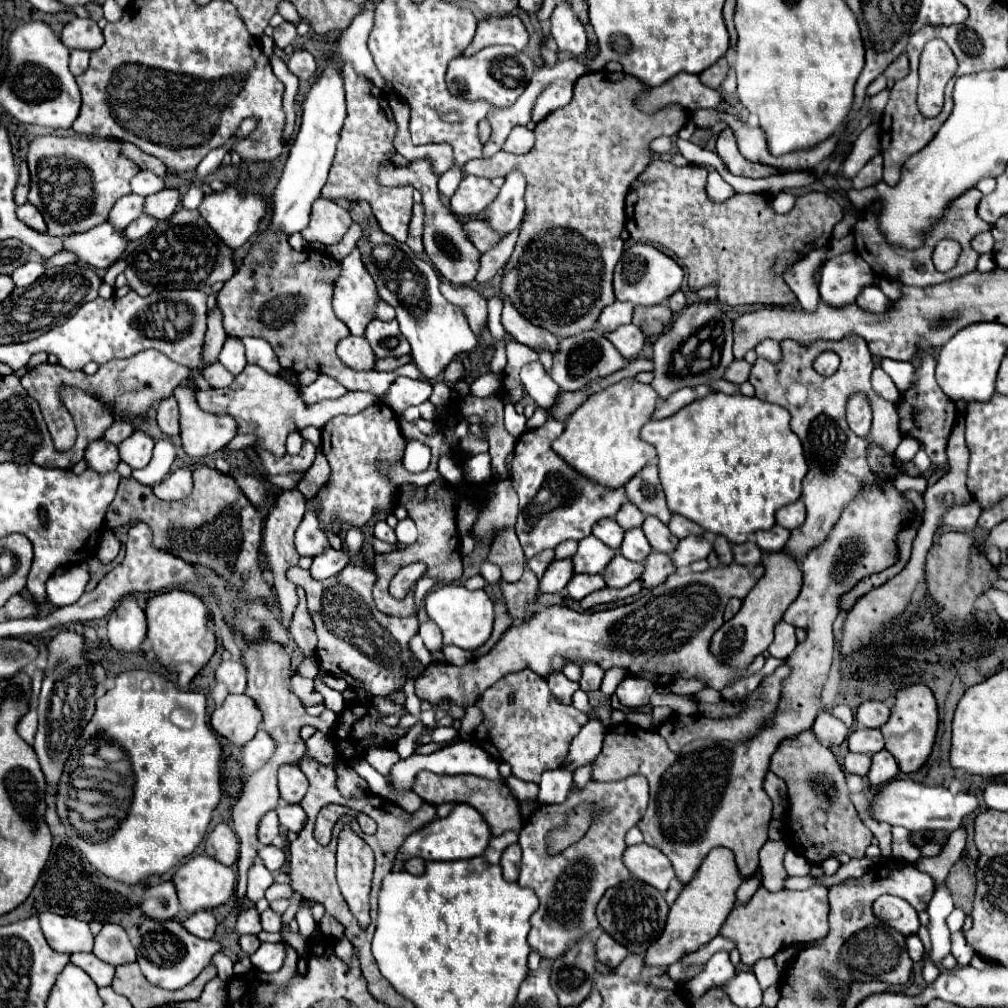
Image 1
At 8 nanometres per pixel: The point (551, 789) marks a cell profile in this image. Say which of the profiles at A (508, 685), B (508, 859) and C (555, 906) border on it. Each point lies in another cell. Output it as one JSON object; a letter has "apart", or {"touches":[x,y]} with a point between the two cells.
{"A":{"touches":[546,770]},"B":"apart","C":{"touches":[560,802]}}

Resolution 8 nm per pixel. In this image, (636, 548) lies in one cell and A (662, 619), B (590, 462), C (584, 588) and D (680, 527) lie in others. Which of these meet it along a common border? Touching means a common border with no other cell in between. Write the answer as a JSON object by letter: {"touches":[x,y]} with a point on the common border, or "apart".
{"A":"apart","B":"apart","C":"apart","D":"apart"}

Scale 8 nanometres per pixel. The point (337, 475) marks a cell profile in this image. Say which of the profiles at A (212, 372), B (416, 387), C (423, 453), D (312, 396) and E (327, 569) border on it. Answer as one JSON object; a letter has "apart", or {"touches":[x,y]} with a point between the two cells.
{"A":"apart","B":{"touches":[391,408]},"C":{"touches":[403,452]},"D":"apart","E":{"touches":[321,551]}}

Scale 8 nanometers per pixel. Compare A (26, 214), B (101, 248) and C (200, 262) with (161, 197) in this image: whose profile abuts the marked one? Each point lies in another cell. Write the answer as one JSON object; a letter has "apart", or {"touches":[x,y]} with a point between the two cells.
{"A":"apart","B":"apart","C":{"touches":[169,217]}}

